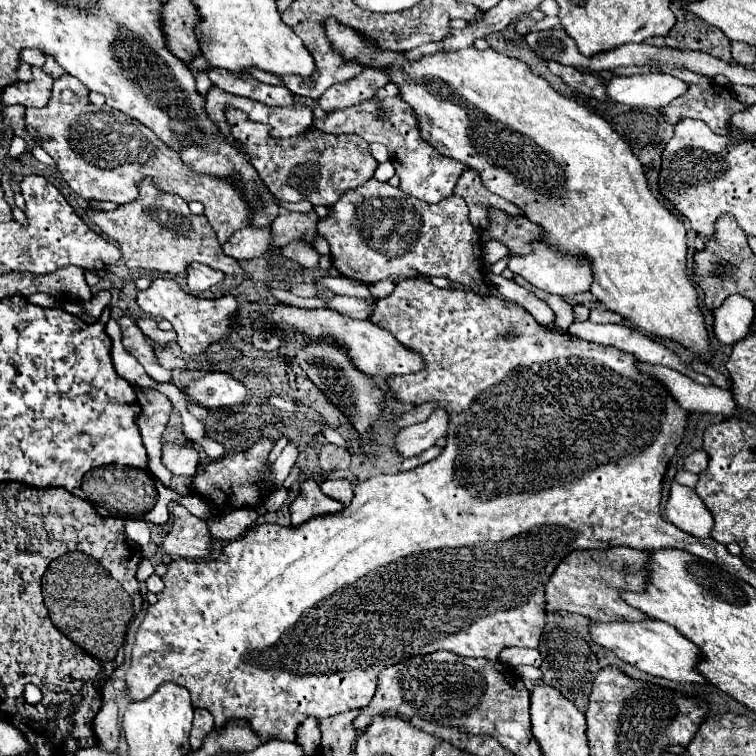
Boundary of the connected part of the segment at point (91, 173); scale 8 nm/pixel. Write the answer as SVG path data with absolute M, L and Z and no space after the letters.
M64 73L54 81L52 97L46 107L26 109L26 123L40 133L44 151L52 155L70 189L84 199L124 205L138 199L138 183L150 177L164 193L176 193L184 201L200 201L220 245L226 243L234 231L250 223L250 199L240 191L232 177L226 179L192 171L192 167L182 163L180 153L160 141L154 131L142 129L136 119L130 119L130 123L122 121L120 113L110 111L110 107L92 105L88 93L90 91L76 77Z

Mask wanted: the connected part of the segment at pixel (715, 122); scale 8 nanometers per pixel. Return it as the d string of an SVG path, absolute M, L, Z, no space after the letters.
M656 65L656 67L660 67L664 73L670 73L670 75L678 77L678 79L684 79L684 81L690 83L688 93L684 93L680 99L674 99L674 101L672 101L672 107L668 107L668 109L662 111L662 115L664 115L666 121L670 121L670 123L676 123L676 121L682 119L682 117L692 117L692 119L704 121L716 135L728 135L728 133L730 133L730 117L732 117L734 113L740 113L740 111L746 109L746 105L740 103L740 101L730 93L728 87L718 85L714 79L696 75L696 73L686 71L686 69L668 69L668 67L664 67L664 65Z

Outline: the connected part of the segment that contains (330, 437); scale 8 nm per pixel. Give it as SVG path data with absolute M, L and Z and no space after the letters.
M322 426L322 434L329 443L335 444L337 446L343 447L346 450L349 450L349 446L346 441L331 427Z

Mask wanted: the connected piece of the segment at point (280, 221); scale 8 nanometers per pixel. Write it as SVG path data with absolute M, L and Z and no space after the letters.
M282 211L274 221L272 221L272 247L276 245L286 245L296 237L306 237L312 239L316 231L316 221L318 215L314 211L308 213L298 213L298 211Z

